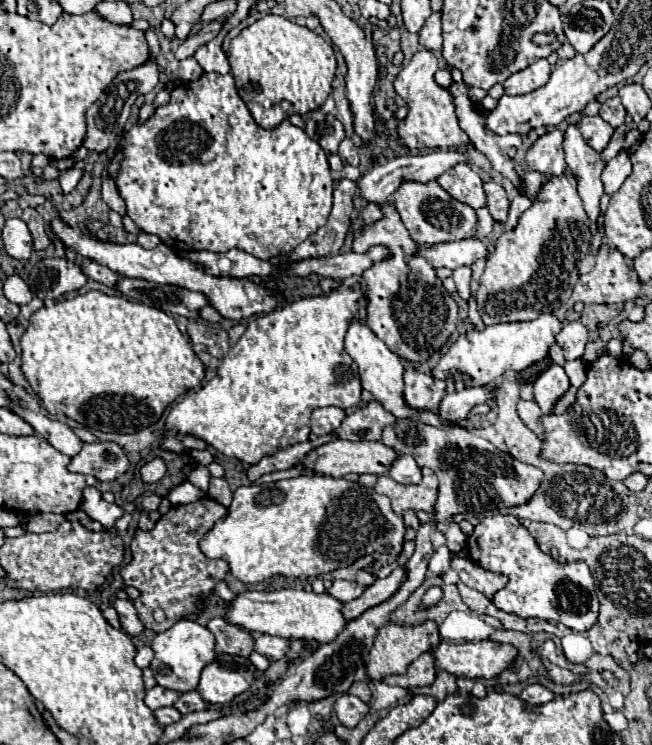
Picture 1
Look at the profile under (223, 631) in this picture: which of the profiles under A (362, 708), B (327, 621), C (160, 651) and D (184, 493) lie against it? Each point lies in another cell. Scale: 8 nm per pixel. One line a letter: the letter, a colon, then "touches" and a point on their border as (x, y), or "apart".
A: apart
B: touches (236, 625)
C: touches (213, 637)
D: apart

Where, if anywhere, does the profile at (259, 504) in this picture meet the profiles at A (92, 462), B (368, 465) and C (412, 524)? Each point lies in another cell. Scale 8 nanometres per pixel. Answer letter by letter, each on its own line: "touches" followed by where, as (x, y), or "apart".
A: apart
B: touches (335, 477)
C: touches (404, 527)

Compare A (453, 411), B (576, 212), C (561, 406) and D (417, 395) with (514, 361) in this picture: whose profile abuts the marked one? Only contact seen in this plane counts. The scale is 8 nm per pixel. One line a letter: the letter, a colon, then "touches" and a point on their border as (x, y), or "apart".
A: touches (469, 387)
B: touches (519, 321)
C: apart
D: touches (440, 380)

